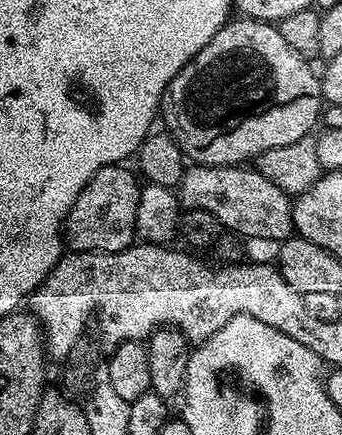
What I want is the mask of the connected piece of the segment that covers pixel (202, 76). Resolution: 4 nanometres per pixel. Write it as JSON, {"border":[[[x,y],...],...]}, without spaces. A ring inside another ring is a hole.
{"border":[[[229,19],[166,86],[159,111],[163,127],[176,139],[193,165],[206,164],[209,168],[247,165],[266,150],[298,142],[318,124],[322,116],[320,78],[315,71],[312,73],[308,64],[311,63],[305,57],[286,46],[286,38],[282,38],[275,23]]]}

